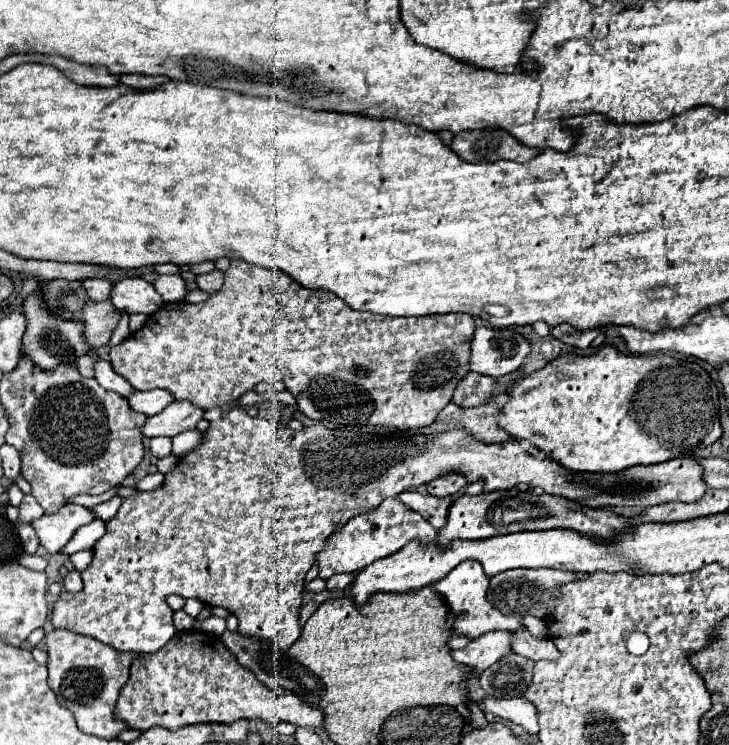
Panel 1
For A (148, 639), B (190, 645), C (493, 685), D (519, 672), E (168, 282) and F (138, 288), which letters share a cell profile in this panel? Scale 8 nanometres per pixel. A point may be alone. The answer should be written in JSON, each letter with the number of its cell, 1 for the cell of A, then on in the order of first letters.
{"A":1,"B":2,"C":3,"D":3,"E":4,"F":5}

